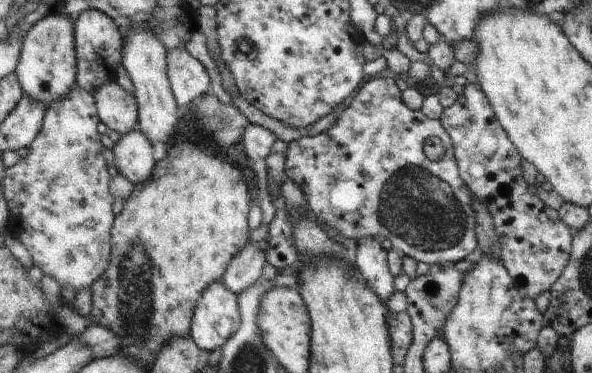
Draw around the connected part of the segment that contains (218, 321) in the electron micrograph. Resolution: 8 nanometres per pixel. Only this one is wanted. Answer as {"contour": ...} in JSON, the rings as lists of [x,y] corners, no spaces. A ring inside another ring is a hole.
{"contour":[[[222,279],[208,285],[207,290],[203,292],[203,297],[200,298],[195,308],[190,336],[206,353],[222,348],[228,340],[228,335],[234,335],[241,327],[242,317],[238,297],[239,295],[230,287],[227,287],[227,284]]]}

